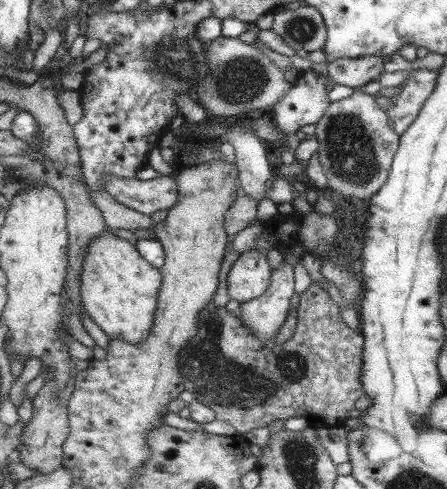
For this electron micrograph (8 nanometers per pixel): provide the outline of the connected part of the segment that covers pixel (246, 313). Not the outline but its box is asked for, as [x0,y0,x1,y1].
[237,261,293,339]

